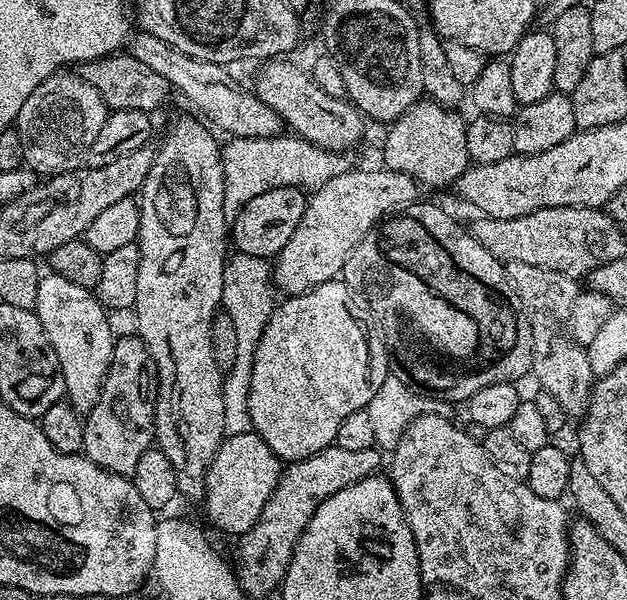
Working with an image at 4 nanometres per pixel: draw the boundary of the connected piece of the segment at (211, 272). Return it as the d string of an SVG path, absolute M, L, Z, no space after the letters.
M198 116L195 117L179 117L172 123L171 130L163 137L163 142L158 142L153 167L149 167L149 175L137 194L139 206L137 244L141 255L141 267L137 267L137 299L133 306L133 314L135 313L135 325L139 328L136 329L137 335L145 343L155 364L155 375L159 378L159 395L155 398L154 444L165 455L165 459L173 463L173 475L177 475L179 493L182 496L202 498L207 487L207 470L211 468L213 459L224 439L224 400L222 399L224 373L217 367L217 359L213 359L211 328L216 313L221 309L223 266L229 258L229 220L223 210L225 183L223 182L221 145L220 142L215 142L216 134Z

